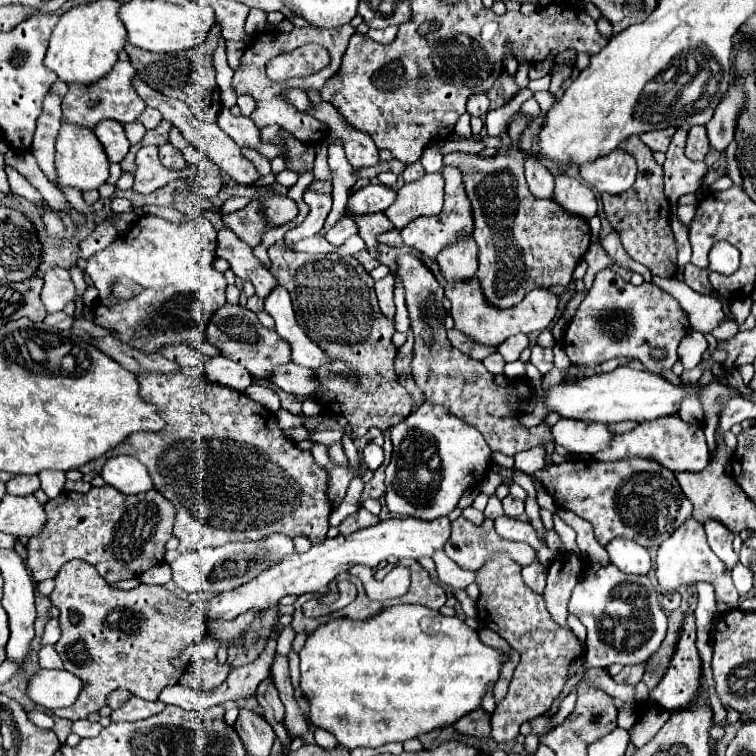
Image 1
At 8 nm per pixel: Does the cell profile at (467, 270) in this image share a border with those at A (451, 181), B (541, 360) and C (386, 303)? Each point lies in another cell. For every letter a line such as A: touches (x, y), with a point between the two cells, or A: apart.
A: touches (452, 242)
B: apart
C: apart

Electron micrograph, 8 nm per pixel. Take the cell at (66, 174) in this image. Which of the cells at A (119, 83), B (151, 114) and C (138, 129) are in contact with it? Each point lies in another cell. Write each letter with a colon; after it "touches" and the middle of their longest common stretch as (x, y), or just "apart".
A: touches (77, 125)
B: apart
C: apart

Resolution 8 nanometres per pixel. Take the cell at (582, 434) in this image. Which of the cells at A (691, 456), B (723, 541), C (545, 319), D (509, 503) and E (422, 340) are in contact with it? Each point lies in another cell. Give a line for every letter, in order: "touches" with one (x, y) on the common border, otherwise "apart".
A: touches (607, 447)
B: apart
C: apart
D: apart
E: touches (552, 434)

